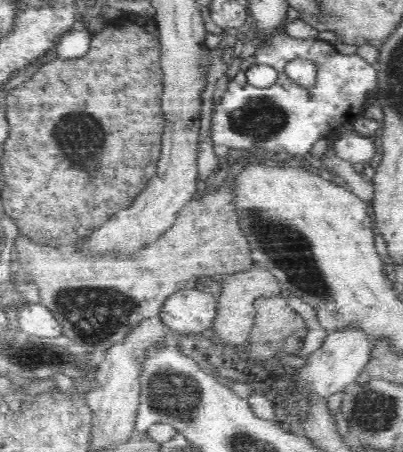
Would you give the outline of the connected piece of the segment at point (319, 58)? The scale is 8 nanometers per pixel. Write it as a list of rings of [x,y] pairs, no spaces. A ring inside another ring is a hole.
[[[284,33],[275,34],[263,47],[258,47],[253,55],[240,61],[238,73],[227,85],[227,90],[217,103],[215,113],[212,113],[210,123],[210,141],[215,146],[224,145],[241,149],[243,154],[250,154],[256,149],[258,153],[285,153],[291,158],[309,153],[313,144],[321,138],[332,140],[335,134],[350,129],[369,102],[370,92],[377,87],[378,75],[375,65],[365,61],[357,54],[344,55],[335,49],[334,43],[323,42],[317,38],[295,39]],[[293,59],[308,59],[317,68],[316,83],[313,89],[305,89],[293,83],[284,72],[285,66]],[[267,64],[277,70],[277,81],[269,87],[255,87],[248,83],[246,71],[252,65]]]

